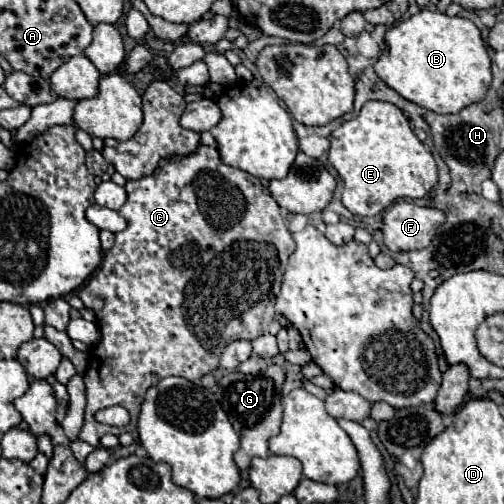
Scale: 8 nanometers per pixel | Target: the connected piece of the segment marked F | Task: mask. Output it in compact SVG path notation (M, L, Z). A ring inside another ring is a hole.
M399 200L383 214L383 244L391 252L423 250L431 244L443 222L445 216L441 210Z

